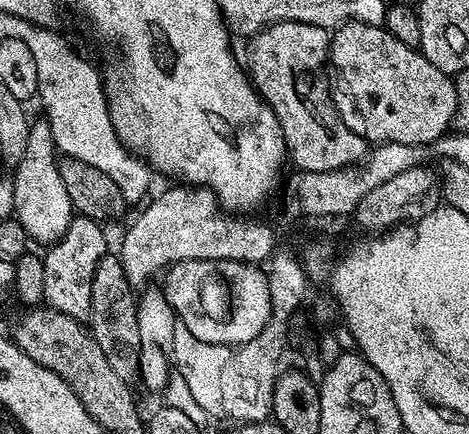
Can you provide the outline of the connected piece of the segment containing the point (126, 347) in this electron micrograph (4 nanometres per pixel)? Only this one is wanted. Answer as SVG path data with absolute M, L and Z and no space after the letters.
M107 252L97 262L92 276L91 312L87 324L110 367L118 373L121 380L130 384L140 377L141 341L137 328L137 306L137 296L125 276L120 255Z

